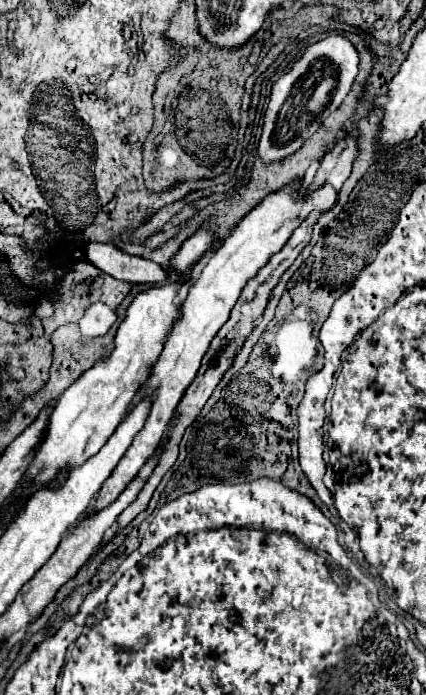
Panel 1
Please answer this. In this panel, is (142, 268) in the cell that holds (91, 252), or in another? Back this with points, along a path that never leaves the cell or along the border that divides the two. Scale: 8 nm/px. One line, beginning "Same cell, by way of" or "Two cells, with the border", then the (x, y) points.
Same cell, by way of (134, 264)

